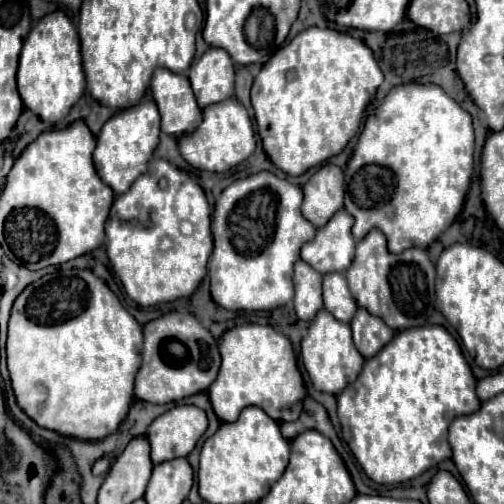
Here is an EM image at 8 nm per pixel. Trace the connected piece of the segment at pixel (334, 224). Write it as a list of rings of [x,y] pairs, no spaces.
[[[338,211],[326,227],[316,231],[316,237],[302,245],[300,257],[316,269],[320,275],[326,273],[344,273],[354,259],[354,237],[352,237],[354,219],[346,211]]]

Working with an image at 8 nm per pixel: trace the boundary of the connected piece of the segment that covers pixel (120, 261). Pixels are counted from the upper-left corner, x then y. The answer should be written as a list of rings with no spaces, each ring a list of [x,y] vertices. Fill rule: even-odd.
[[[152,159],[148,171],[134,181],[128,193],[118,195],[110,209],[106,253],[124,291],[138,305],[150,307],[190,297],[206,277],[206,263],[212,253],[210,205],[202,187],[168,161]],[[184,219],[194,225],[190,237],[178,233],[178,225]],[[164,237],[174,239],[174,247],[168,251],[160,251]]]

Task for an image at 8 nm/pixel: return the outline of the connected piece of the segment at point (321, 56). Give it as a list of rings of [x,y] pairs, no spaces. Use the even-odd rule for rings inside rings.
[[[308,27],[288,45],[278,49],[256,75],[252,85],[252,107],[262,147],[270,161],[290,177],[298,177],[308,169],[342,153],[360,127],[362,113],[382,83],[382,71],[364,41],[334,29]]]

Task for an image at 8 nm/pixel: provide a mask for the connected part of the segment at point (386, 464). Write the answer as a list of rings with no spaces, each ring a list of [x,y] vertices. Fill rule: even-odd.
[[[442,325],[398,331],[338,397],[342,437],[374,483],[410,481],[452,455],[446,439],[448,425],[454,417],[480,409],[474,387],[476,379],[460,345]]]

